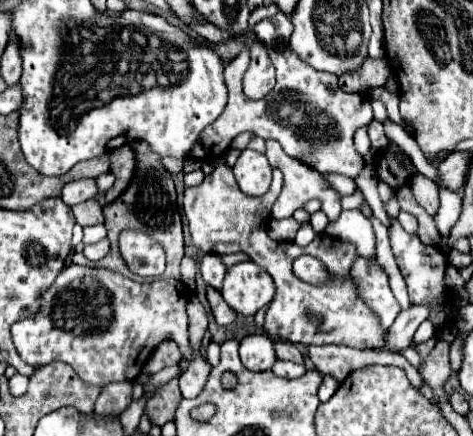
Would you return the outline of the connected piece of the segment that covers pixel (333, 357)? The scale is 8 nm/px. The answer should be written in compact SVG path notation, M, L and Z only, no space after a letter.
M310 345L308 351L310 351L310 359L316 365L316 369L320 369L320 373L338 377L338 381L344 381L348 377L348 373L352 373L364 365L382 363L382 365L396 365L396 367L404 369L410 383L416 389L422 387L422 377L402 355L394 355L388 351L376 351L376 349L374 351L356 351L356 349L338 347L338 345L328 345L328 347Z

